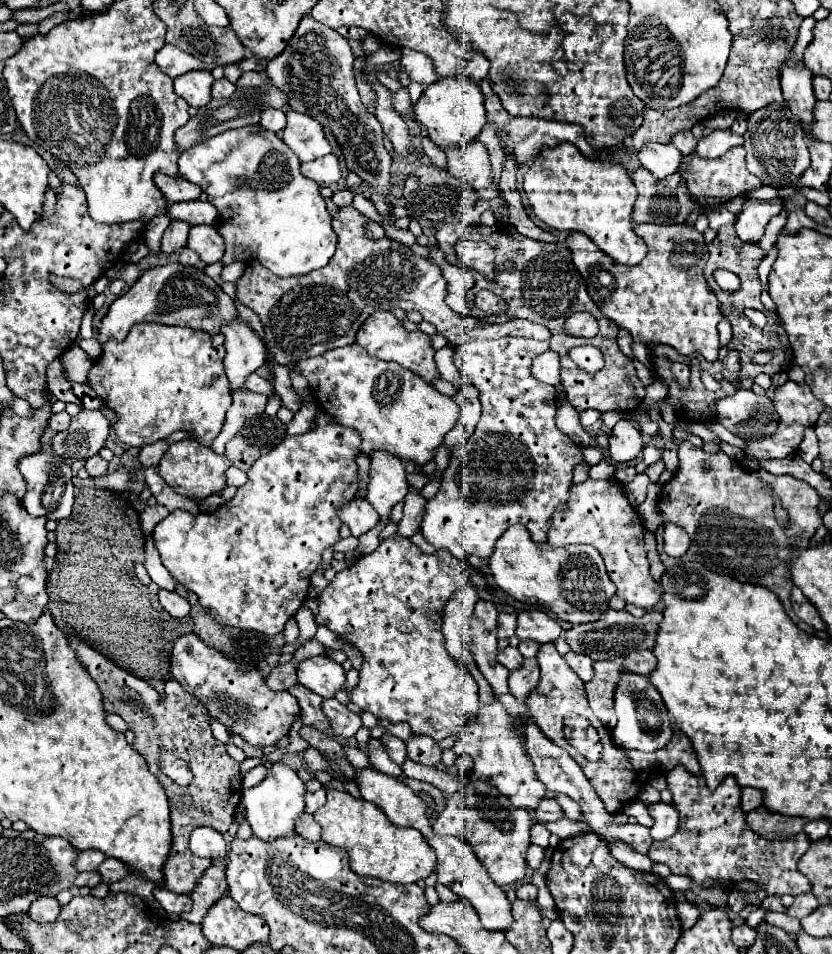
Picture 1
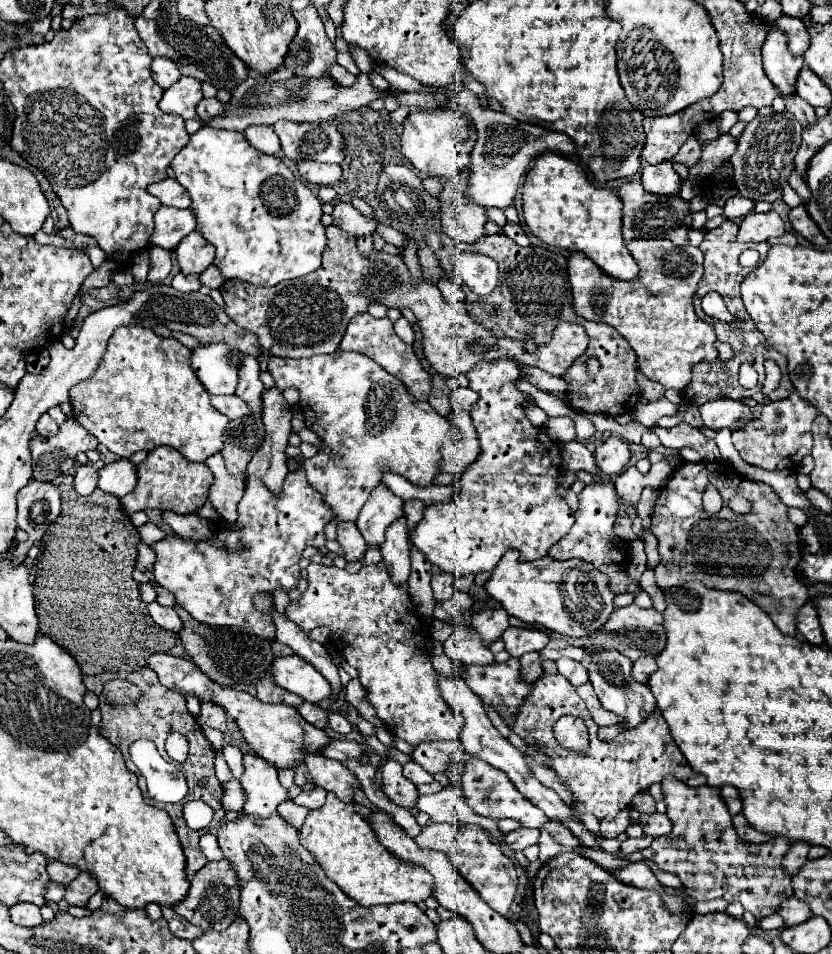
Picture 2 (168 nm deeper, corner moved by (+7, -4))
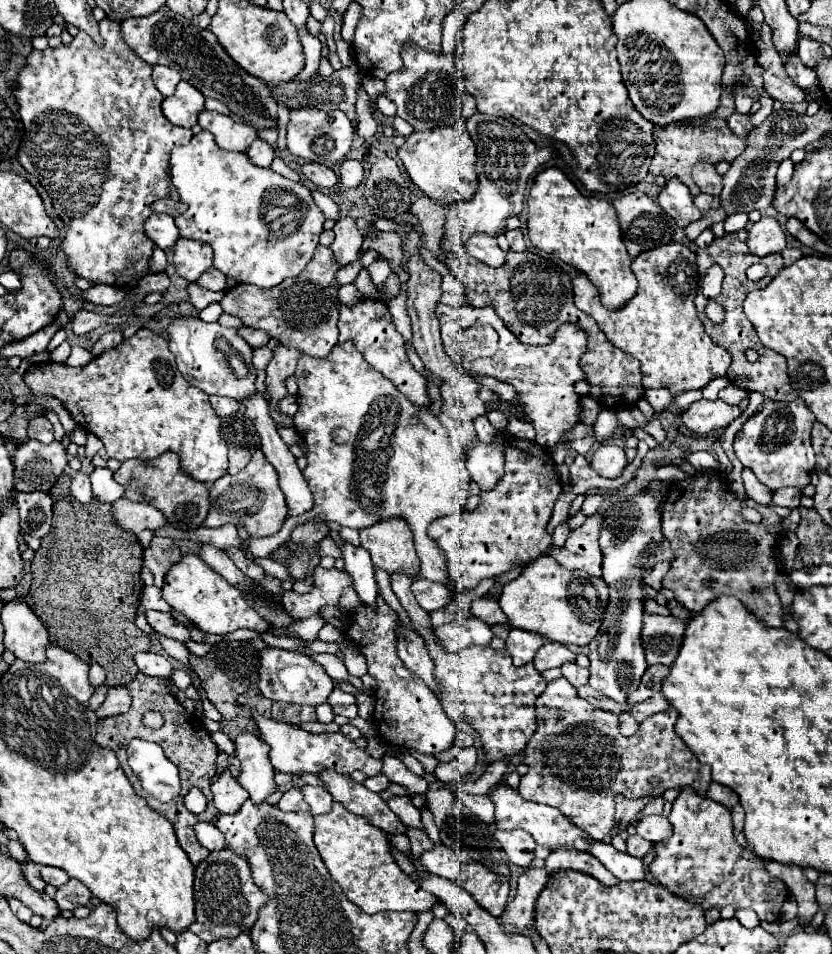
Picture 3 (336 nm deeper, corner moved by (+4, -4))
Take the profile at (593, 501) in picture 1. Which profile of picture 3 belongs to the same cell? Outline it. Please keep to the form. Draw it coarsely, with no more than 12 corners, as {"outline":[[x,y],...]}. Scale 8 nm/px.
{"outline":[[602,516],[586,518],[562,550],[552,550],[568,570],[602,576],[598,534]]}

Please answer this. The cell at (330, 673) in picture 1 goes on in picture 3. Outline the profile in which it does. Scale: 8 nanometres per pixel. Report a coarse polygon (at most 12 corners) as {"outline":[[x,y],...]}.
{"outline":[[260,652],[260,692],[274,702],[318,706],[334,680],[310,656]]}

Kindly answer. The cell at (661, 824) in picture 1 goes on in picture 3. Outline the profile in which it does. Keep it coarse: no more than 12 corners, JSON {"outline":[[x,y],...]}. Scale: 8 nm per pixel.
{"outline":[[642,816],[636,830],[652,844],[672,836],[664,816]]}

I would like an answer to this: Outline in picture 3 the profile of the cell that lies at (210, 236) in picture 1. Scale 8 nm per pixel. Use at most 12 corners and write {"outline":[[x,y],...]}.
{"outline":[[180,238],[174,246],[178,276],[196,282],[212,266],[212,248]]}

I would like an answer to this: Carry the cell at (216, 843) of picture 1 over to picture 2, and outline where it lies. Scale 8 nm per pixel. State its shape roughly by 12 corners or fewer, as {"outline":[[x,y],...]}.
{"outline":[[213,832],[201,836],[199,848],[211,862],[223,858]]}

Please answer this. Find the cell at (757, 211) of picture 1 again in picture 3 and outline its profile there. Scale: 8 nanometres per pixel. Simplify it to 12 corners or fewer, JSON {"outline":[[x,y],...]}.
{"outline":[[774,218],[748,228],[748,250],[768,256],[786,248],[786,234]]}

